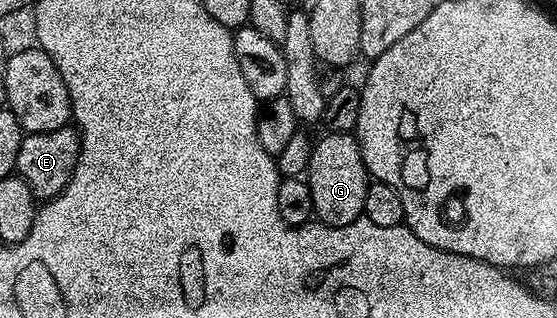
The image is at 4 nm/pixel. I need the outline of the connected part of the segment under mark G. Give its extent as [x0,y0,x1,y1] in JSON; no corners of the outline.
[307,131,371,227]

